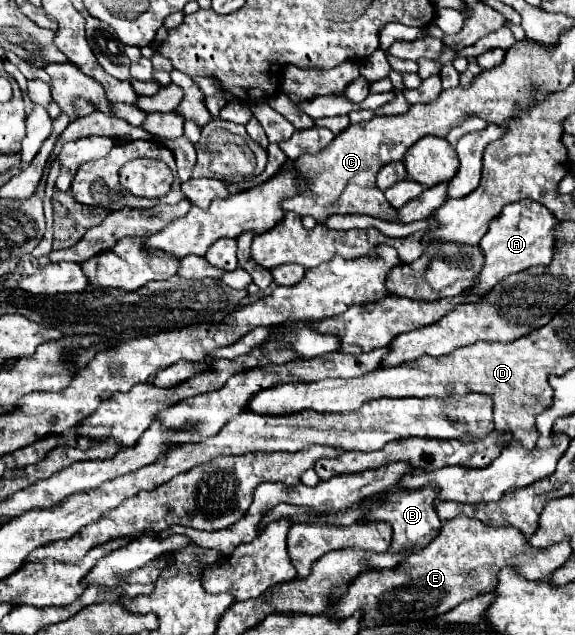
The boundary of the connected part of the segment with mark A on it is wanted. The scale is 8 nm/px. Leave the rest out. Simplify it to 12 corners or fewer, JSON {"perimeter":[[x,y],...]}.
{"perimeter":[[535,200],[507,204],[481,238],[487,294],[547,266],[559,220]]}

